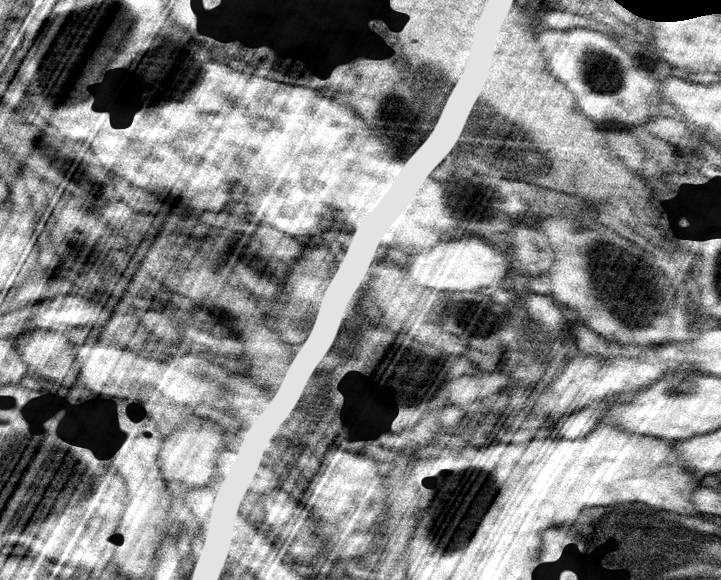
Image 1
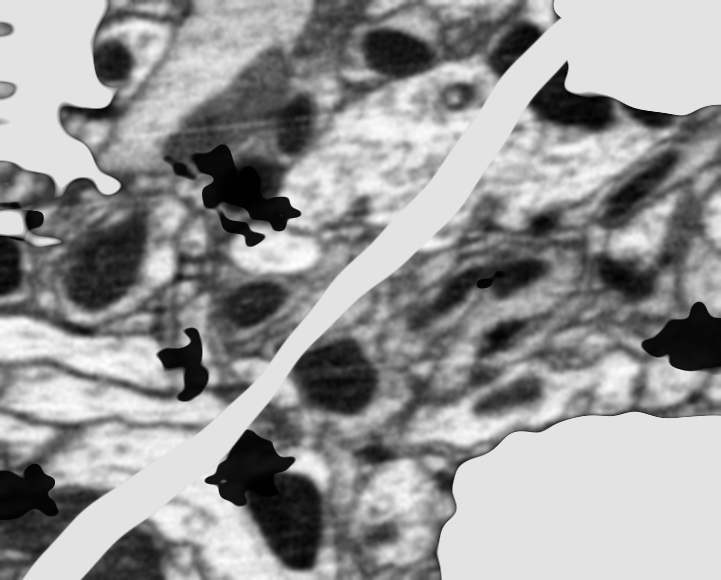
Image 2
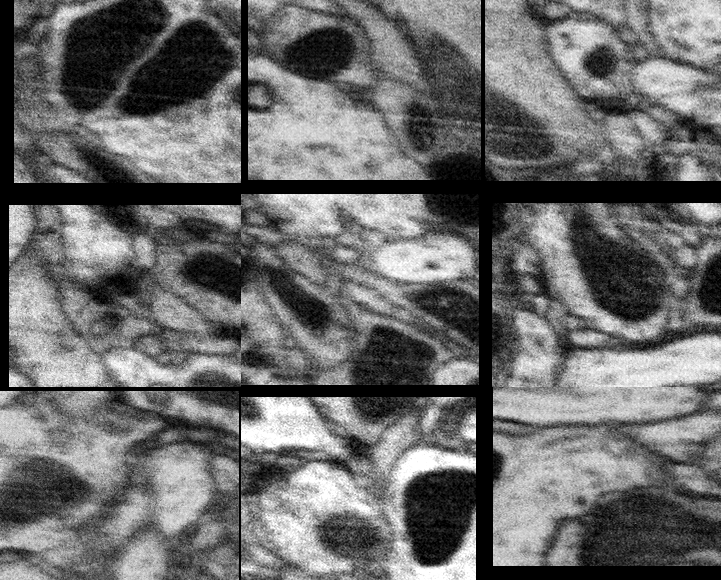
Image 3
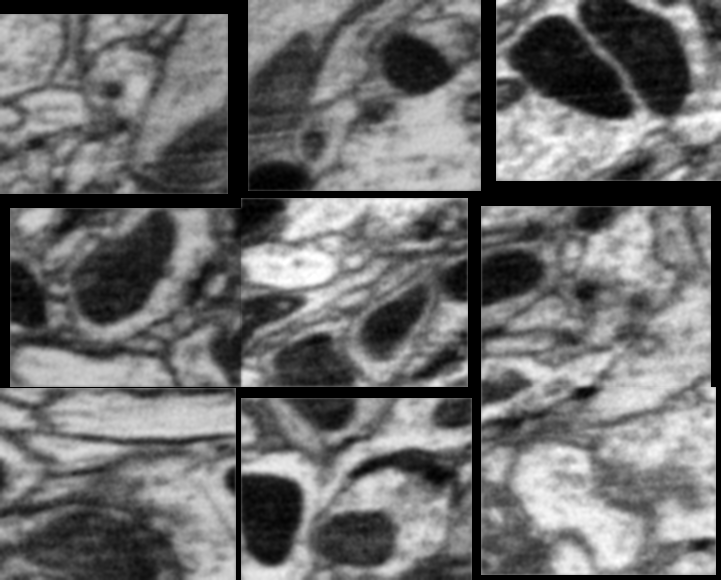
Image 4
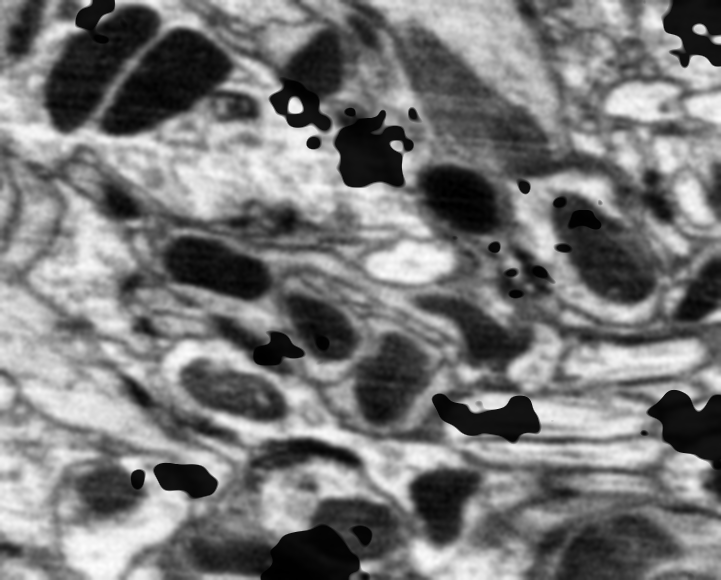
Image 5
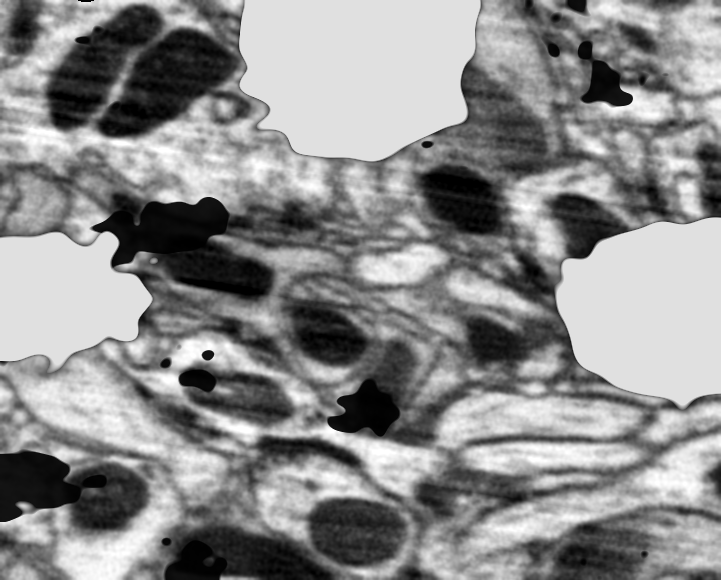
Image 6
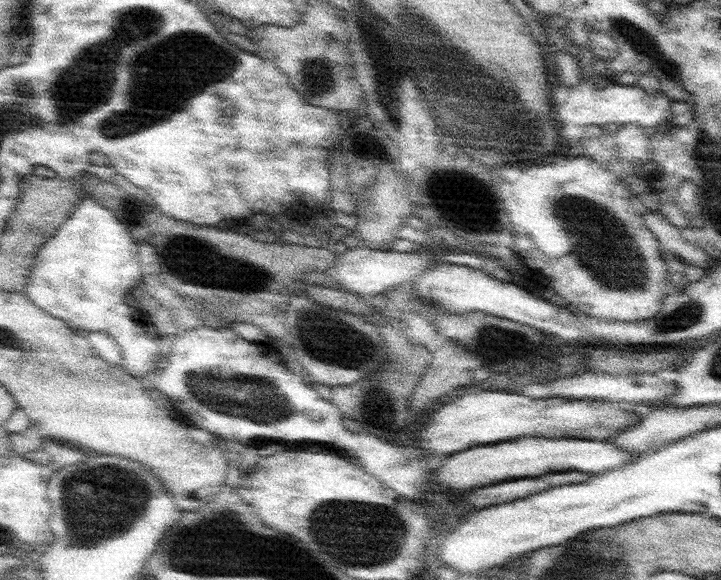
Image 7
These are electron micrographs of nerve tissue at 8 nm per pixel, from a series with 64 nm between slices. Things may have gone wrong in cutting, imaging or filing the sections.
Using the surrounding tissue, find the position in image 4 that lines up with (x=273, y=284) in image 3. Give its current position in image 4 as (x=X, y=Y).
(x=432, y=290)

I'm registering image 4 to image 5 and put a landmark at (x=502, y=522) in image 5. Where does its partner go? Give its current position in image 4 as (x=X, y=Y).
(x=213, y=522)

